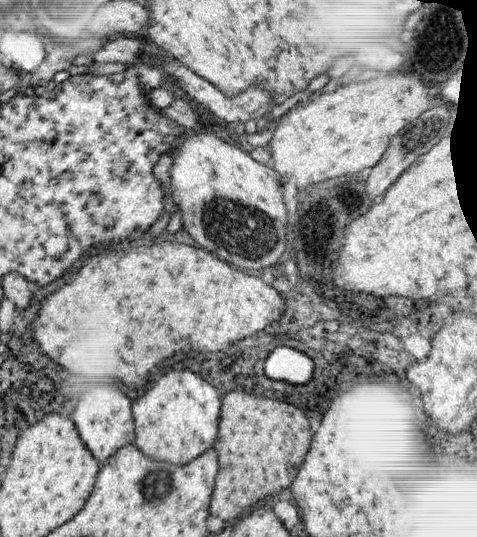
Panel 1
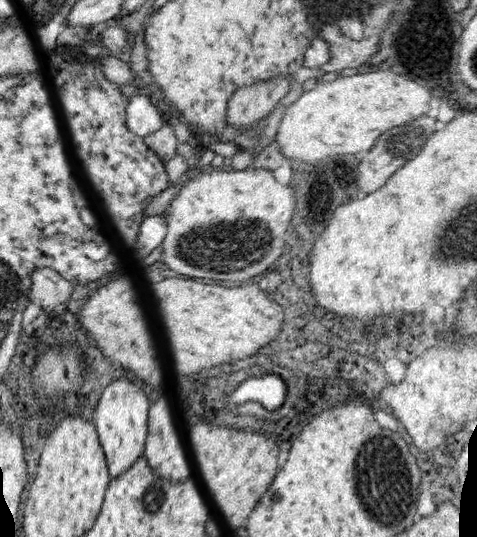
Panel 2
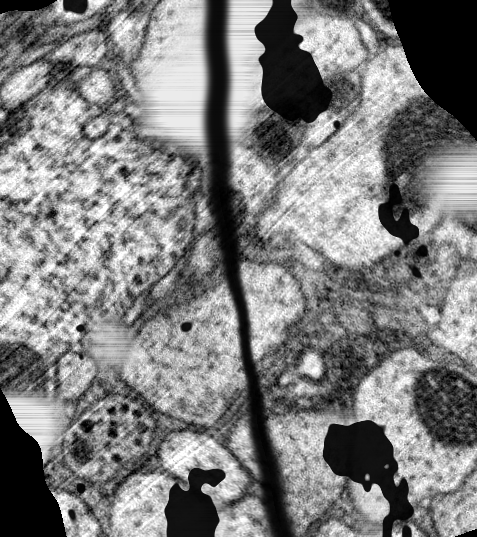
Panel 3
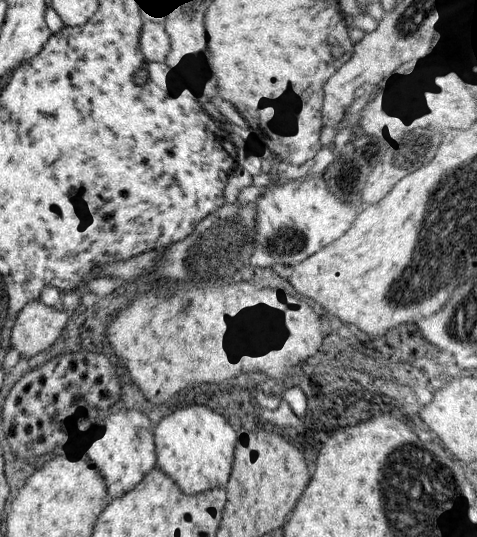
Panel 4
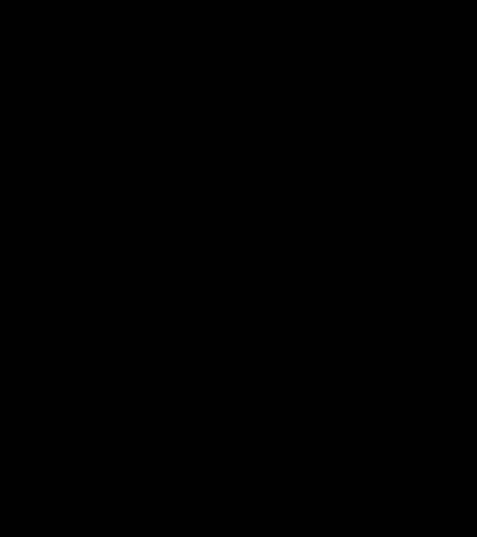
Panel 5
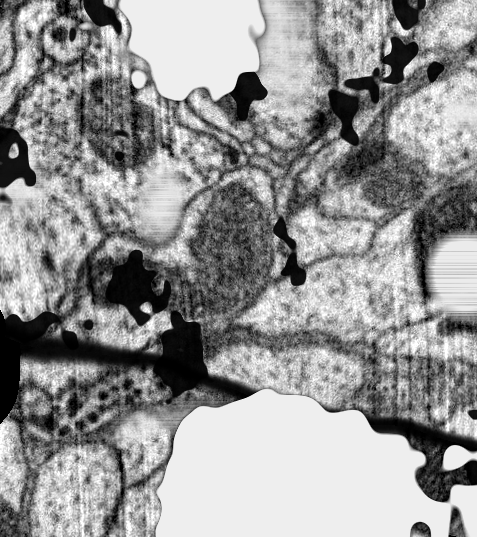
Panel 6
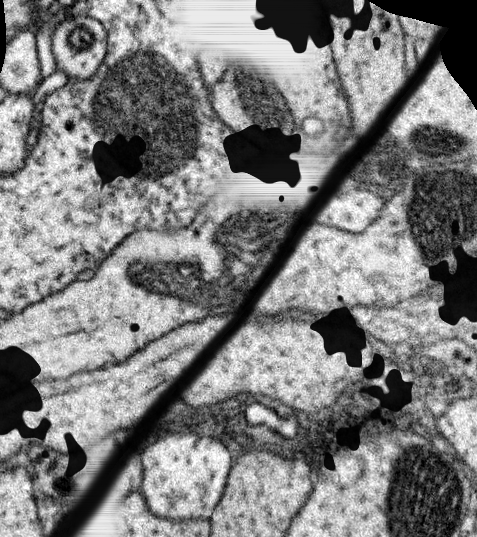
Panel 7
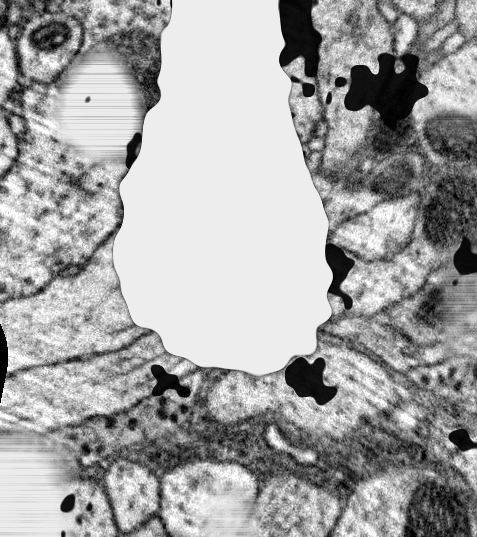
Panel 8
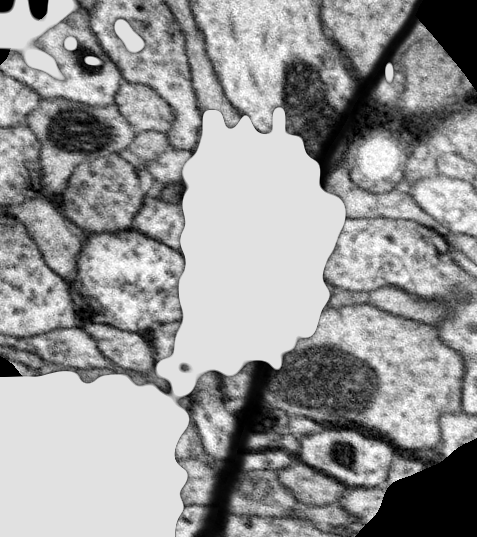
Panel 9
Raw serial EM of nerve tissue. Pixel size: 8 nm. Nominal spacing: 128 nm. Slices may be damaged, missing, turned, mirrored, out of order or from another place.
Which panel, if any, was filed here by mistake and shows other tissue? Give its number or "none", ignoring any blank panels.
9

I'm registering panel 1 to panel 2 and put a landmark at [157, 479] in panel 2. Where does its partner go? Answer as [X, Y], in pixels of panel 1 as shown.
[159, 474]

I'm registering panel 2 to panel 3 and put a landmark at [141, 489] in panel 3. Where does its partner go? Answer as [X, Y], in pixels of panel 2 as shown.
[77, 454]

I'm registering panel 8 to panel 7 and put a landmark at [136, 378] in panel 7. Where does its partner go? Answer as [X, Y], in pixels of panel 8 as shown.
[117, 363]

